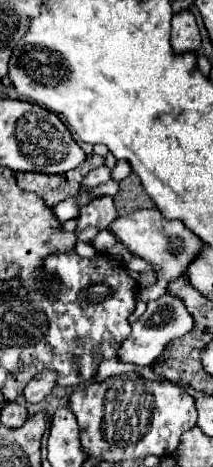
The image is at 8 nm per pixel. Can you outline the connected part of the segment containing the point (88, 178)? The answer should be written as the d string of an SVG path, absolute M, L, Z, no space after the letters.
M101 165L101 167L97 167L97 169L93 169L93 171L89 171L85 175L85 181L81 183L81 187L83 189L93 189L93 187L109 181L109 177L111 177L111 169L107 169L105 165Z

